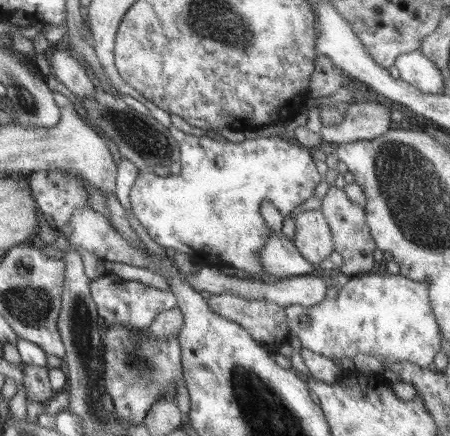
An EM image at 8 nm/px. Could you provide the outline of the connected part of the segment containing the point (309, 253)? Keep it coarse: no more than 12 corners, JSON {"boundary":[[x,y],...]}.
{"boundary":[[320,210],[294,216],[292,242],[318,266],[332,256],[330,228]]}

